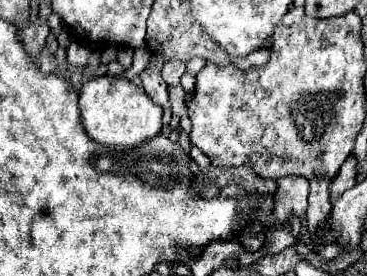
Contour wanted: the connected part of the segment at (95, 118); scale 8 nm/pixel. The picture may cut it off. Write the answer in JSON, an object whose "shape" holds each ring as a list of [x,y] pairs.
{"shape":[[[97,76],[85,82],[79,92],[79,110],[87,134],[93,140],[113,148],[139,146],[143,140],[157,136],[163,126],[161,106],[157,106],[141,86],[135,86],[125,78]]]}

